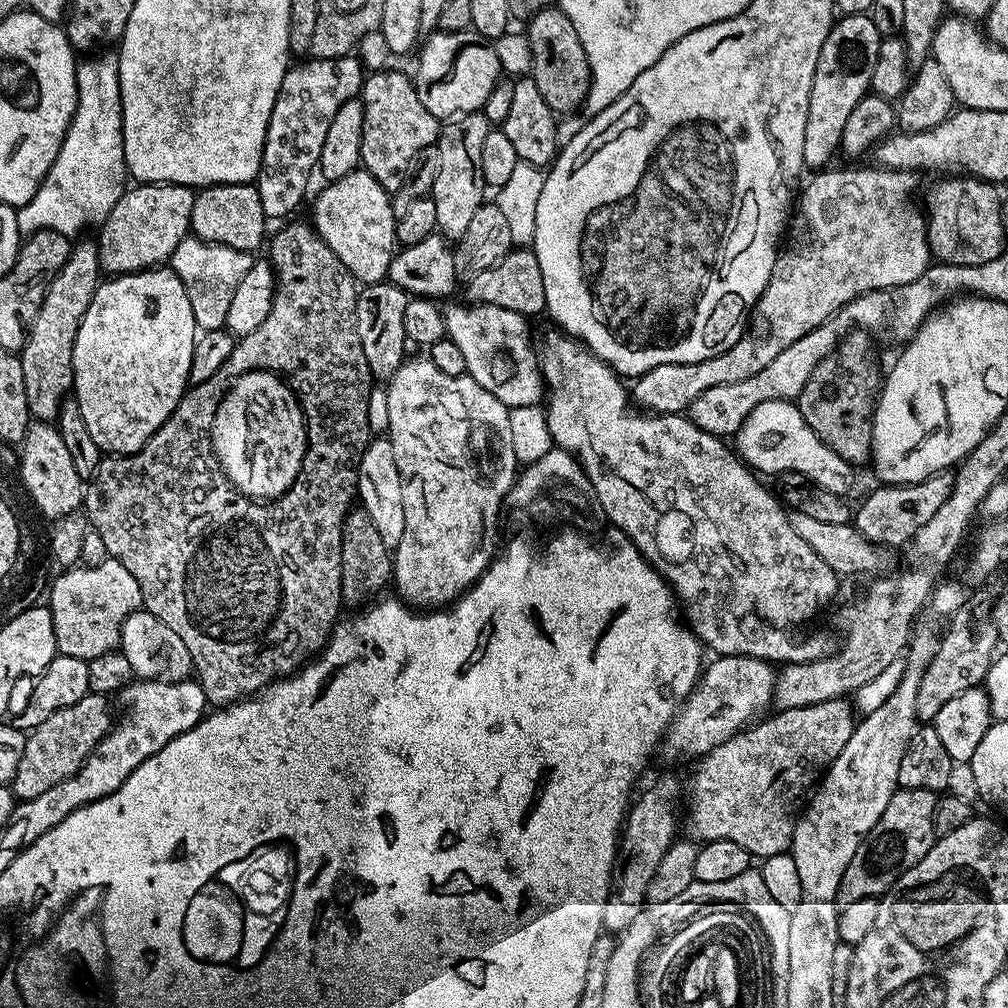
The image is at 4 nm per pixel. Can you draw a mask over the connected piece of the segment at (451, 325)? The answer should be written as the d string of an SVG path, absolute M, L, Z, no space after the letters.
M450 303L442 308L444 330L447 339L462 350L467 375L472 376L482 390L490 390L490 394L510 410L539 405L545 399L546 389L537 349L534 344L532 348L532 340L528 337L529 321L514 310L502 310L502 306Z

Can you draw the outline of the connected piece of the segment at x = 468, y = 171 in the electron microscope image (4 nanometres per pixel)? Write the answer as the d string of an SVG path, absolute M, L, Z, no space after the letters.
M483 111L465 112L463 116L449 119L441 127L440 139L435 143L438 148L438 178L434 178L430 195L434 202L436 232L449 242L459 242L462 234L466 234L467 228L470 227L474 213L486 203L486 185L482 178L482 145L486 143L486 134L489 131L490 125Z

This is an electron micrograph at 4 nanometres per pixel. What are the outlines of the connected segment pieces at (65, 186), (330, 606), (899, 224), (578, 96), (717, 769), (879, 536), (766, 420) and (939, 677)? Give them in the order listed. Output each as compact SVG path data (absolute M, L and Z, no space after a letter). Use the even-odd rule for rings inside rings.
M108 50L77 65L75 113L58 157L40 181L34 198L16 211L18 228L23 235L52 229L69 238L77 237L82 228L103 224L127 189L118 62L119 55Z
M293 219L293 220L292 220L292 221L291 221L291 222L288 222L288 223L292 223L292 222L293 222L293 224L288 224L288 223L285 223L285 224L284 224L284 225L283 225L283 226L280 226L280 227L284 227L284 226L285 226L285 228L280 228L280 229L278 229L278 230L277 230L277 232L276 232L276 237L274 237L274 238L273 238L273 240L272 240L272 256L271 256L271 255L270 255L270 263L271 263L271 266L272 266L272 269L274 269L274 271L275 271L275 272L276 272L276 294L275 294L275 296L274 296L274 302L273 302L273 303L272 303L272 305L271 305L271 306L270 306L270 314L269 314L269 315L268 315L268 317L267 317L267 318L266 318L266 322L262 322L262 326L258 326L258 330L254 330L254 334L246 334L246 335L245 335L245 336L241 336L241 337L239 337L239 339L237 339L237 342L236 342L236 345L235 345L235 346L234 346L234 350L230 350L230 358L226 358L226 362L222 362L222 366L221 366L221 367L220 367L220 370L219 370L219 372L216 372L216 373L215 373L215 374L214 374L214 378L210 378L210 379L209 379L209 380L207 380L207 381L206 381L206 382L202 382L202 383L201 383L201 384L192 384L192 385L191 385L191 387L189 387L189 388L188 388L188 389L187 389L187 391L185 391L185 393L184 393L184 397L182 397L182 399L180 399L180 401L179 401L179 402L178 402L178 406L177 406L177 407L176 407L176 409L175 409L175 410L174 410L174 414L170 414L170 418L169 418L169 419L168 419L168 421L167 421L167 422L165 422L165 424L164 424L164 425L162 425L162 426L161 426L161 428L159 428L159 430L158 430L158 431L156 431L156 433L155 433L155 434L153 434L153 436L152 436L152 437L151 437L151 438L149 438L149 440L147 440L147 442L145 442L145 444L144 444L144 445L142 445L142 446L141 446L141 448L140 448L140 449L139 449L139 450L137 450L137 451L136 451L136 452L133 452L133 453L132 453L132 455L131 455L131 456L118 456L118 455L115 455L115 454L108 454L108 455L105 455L105 456L104 456L104 457L103 457L103 459L101 459L101 462L100 462L100 465L99 465L99 466L98 466L98 470L97 470L97 471L96 471L96 474L95 474L95 476L93 476L93 477L92 477L92 479L91 479L91 481L90 481L90 483L89 483L89 484L88 484L88 485L87 485L87 488L86 488L86 491L85 491L85 493L84 493L84 503L83 503L83 505L82 505L82 508L83 508L83 511L84 511L84 512L86 512L86 513L87 513L87 517L88 517L88 523L89 523L89 525L90 525L90 528L91 528L91 531L93 531L93 532L96 532L96 533L97 533L97 534L98 534L98 538L102 538L102 542L106 542L106 550L107 550L107 551L108 551L108 554L109 554L109 557L111 557L111 559L113 559L113 560L117 560L117 561L118 561L118 562L122 562L122 566L126 566L126 570L130 570L130 574L134 574L134 578L138 578L138 586L139 586L139 587L140 587L140 589L141 589L141 590L142 590L142 598L143 598L143 599L144 599L144 603L143 603L143 605L142 605L142 608L143 608L143 611L146 611L146 612L149 612L149 613L150 613L150 614L154 614L154 615L155 615L155 616L156 616L156 617L158 617L158 618L159 618L159 620L161 620L161 621L162 621L162 622L166 622L166 626L170 626L170 630L174 630L174 634L178 634L178 638L182 638L182 642L186 642L186 650L190 650L190 658L191 658L191 659L192 659L192 666L193 666L193 669L194 669L194 676L195 676L195 679L196 679L196 680L197 680L197 681L198 681L198 682L199 682L199 684L200 684L200 685L201 685L201 686L202 686L202 690L203 690L203 691L204 691L204 699L205 699L205 701L207 701L207 703L208 703L208 704L209 704L209 705L212 705L212 706L227 706L227 705L229 705L229 704L235 704L235 703L236 703L236 701L237 701L237 700L247 700L247 699L248 699L248 697L250 697L250 696L255 696L255 695L256 695L256 693L257 693L257 692L260 692L260 691L262 691L262 690L263 690L263 689L264 689L264 688L265 688L265 686L267 686L267 685L268 685L268 684L271 684L271 683L272 683L272 681L274 681L274 680L278 680L278 679L281 679L281 678L283 678L283 677L286 677L286 676L290 676L290 675L292 675L292 673L293 673L293 672L295 672L295 671L297 671L297 670L299 670L299 669L301 669L301 668L303 668L303 667L304 667L304 665L305 665L305 664L307 664L307 663L309 663L309 661L311 661L311 660L312 660L312 659L313 659L313 657L315 657L315 656L316 656L316 655L317 655L317 654L319 654L319 653L321 653L321 652L323 652L323 650L324 650L324 647L326 647L326 646L327 646L327 645L328 645L328 641L329 641L329 640L331 640L331 639L332 639L332 630L333 630L333 628L335 628L335 627L336 627L336 625L337 625L337 623L338 623L338 621L339 621L339 620L340 620L340 619L341 619L341 616L342 616L342 613L340 613L340 608L341 608L341 609L342 609L342 597L341 597L341 595L340 595L340 579L341 579L341 578L342 578L342 570L341 570L341 569L340 569L340 539L341 539L341 538L342 538L342 526L343 526L343 524L344 524L344 520L345 520L345 519L346 519L346 517L348 517L348 514L349 514L349 511L350 511L350 509L351 509L351 508L352 508L352 507L353 507L353 504L354 504L354 501L355 501L355 500L356 500L356 499L357 499L357 496L358 496L358 493L357 493L357 490L356 490L356 473L357 473L357 471L358 471L358 469L359 469L359 467L360 467L360 459L361 459L361 458L362 458L362 456L363 456L363 454L364 454L364 451L366 451L366 450L367 450L367 448L368 448L368 445L369 445L369 443L370 443L370 435L369 435L369 436L368 436L368 395L370 395L370 394L371 394L371 392L372 392L372 387L374 387L374 381L373 381L373 379L372 379L372 375L371 375L371 374L370 374L370 370L369 370L369 369L368 369L368 367L367 367L367 366L366 366L366 354L362 354L362 342L358 342L358 330L357 330L357 329L356 329L356 319L355 319L355 318L354 318L354 310L355 310L355 309L356 309L356 293L357 293L357 291L358 291L358 281L356 281L356 279L355 279L355 278L354 278L354 277L353 277L353 276L351 276L351 275L350 275L350 273L349 273L349 272L348 272L348 271L347 271L347 270L346 270L346 266L342 266L342 262L341 262L341 261L340 261L340 259L339 259L339 258L338 258L338 254L334 254L334 250L330 250L330 246L326 246L326 242L324 242L324 241L323 241L323 240L322 240L322 238L321 238L321 237L320 237L320 235L319 235L319 234L318 234L318 233L316 233L316 229L315 229L315 228L313 228L313 227L312 227L312 225L311 225L311 223L308 223L308 222L305 222L305 221L304 221L304 224L303 224L303 222L302 222L302 221L300 221L300 220L296 220L296 221L295 221L295 220L296 220L296 219ZM254 371L266 371L266 372L273 372L273 373L275 373L275 374L279 374L279 375L280 375L280 376L281 376L281 377L283 377L283 379L284 379L284 380L285 380L285 381L286 381L286 383L287 383L287 385L288 385L288 387L289 387L289 388L291 388L291 389L292 389L292 391L293 391L293 392L295 392L295 394L296 394L296 399L297 399L297 400L299 400L299 402L300 402L300 409L302 409L302 410L303 410L303 412L304 412L304 421L305 421L305 422L306 422L306 426L307 426L307 427L308 427L308 449L307 449L307 450L306 450L306 454L305 454L305 455L304 455L304 461L303 461L303 462L302 462L302 470L301 470L301 471L300 471L300 473L299 473L299 474L298 474L298 478L297 478L297 479L296 479L296 481L294 481L294 482L293 482L293 484L292 484L292 485L291 485L291 486L290 486L290 490L286 490L286 491L285 491L285 492L284 492L284 493L282 493L282 495L281 495L281 496L277 496L277 497L276 497L276 498L275 498L275 499L271 499L271 500L269 500L269 501L267 501L267 502L261 502L261 501L259 501L259 500L257 500L257 499L252 499L252 498L251 498L251 497L249 497L249 496L244 496L244 495L243 495L243 493L241 493L241 492L240 492L240 491L239 491L239 489L237 489L237 488L236 488L236 487L235 487L235 485L233 485L233 484L232 484L232 483L231 483L231 481L229 481L229 480L228 480L228 476L227 476L227 475L226 475L226 473L224 473L224 471L223 471L223 469L222 469L222 468L221 468L221 467L220 467L220 464L219 464L219 458L218 458L218 457L217 457L217 456L216 456L216 454L215 454L215 448L214 448L214 446L213 446L213 445L212 445L212 427L213 427L213 426L214 426L214 418L215 418L215 415L216 415L216 414L218 414L218 408L219 408L219 404L220 404L220 403L221 403L221 402L223 402L223 398L224 398L224 396L225 396L225 395L226 395L226 394L227 394L227 392L228 392L228 390L229 390L229 387L230 387L230 382L233 382L233 381L236 381L236 380L237 380L237 379L239 379L239 377L240 377L240 376L242 376L242 375L245 375L245 374L247 374L247 373L248 373L248 372L254 372Z
M879 166L871 167L872 168L833 167L831 170L817 171L815 175L813 175L816 177L805 186L804 193L802 193L803 188L799 193L798 203L795 205L794 215L790 220L790 227L783 237L782 247L776 254L774 270L770 274L770 282L766 286L766 290L762 290L758 302L752 308L744 325L744 332L738 338L738 342L734 342L734 346L730 346L730 350L726 350L720 356L715 356L709 360L703 360L697 364L667 364L666 366L654 366L654 370L650 370L646 374L635 377L633 384L636 385L631 385L630 400L637 409L643 410L648 414L659 414L662 416L675 416L677 414L687 413L688 407L694 402L694 398L698 398L698 394L702 394L702 390L710 390L710 386L722 386L726 382L742 382L742 378L751 378L753 374L758 374L758 370L763 370L772 359L778 358L778 354L782 354L782 350L786 350L786 346L791 346L794 342L798 342L798 338L802 338L802 334L810 334L810 330L822 326L822 322L826 322L837 310L849 304L854 298L858 298L862 294L873 292L879 288L897 288L903 284L909 284L910 282L914 282L914 278L918 278L928 269L930 253L928 250L928 225L926 223L926 216L918 207L917 201L915 204L915 202L911 200L912 191L916 188L917 173L896 172L893 168L881 168Z
M559 6L544 8L527 21L526 35L532 51L530 78L534 86L538 86L546 106L550 106L550 110L557 114L575 113L583 105L590 90L592 75L586 50L582 50L578 30L574 30L574 22L566 18Z
M841 698L818 702L814 706L777 711L777 716L753 723L734 738L722 742L722 746L699 757L695 765L697 768L692 772L692 781L686 784L687 835L696 842L738 842L738 846L745 848L753 858L767 858L779 852L788 852L792 831L796 829L796 821L801 815L806 797L813 791L822 774L827 772L828 765L834 763L838 754L842 754L842 746L850 742L850 734L856 728L858 720L852 717L852 708L848 703L847 699Z
M951 471L939 472L917 484L889 484L876 486L876 489L855 509L854 523L871 544L879 544L889 550L903 549L934 518L942 502L954 490L955 475Z
M775 400L762 402L762 406L754 406L734 437L734 448L740 459L757 473L797 472L807 476L816 487L825 488L843 497L847 497L852 488L853 465L838 458L834 450L827 448L816 437L814 430L806 426L806 418L802 418L799 407L793 401Z
M992 582L973 588L976 589L965 595L962 606L951 613L949 620L952 621L948 624L948 633L945 631L941 635L938 654L934 654L930 666L926 666L926 674L922 674L914 705L917 721L935 721L938 710L942 710L942 706L946 706L950 698L958 698L958 694L966 690L981 687L988 668L997 655L1000 635L992 617L992 605L996 602L998 588Z

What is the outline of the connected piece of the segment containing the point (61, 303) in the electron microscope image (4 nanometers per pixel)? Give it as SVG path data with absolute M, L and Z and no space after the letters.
M84 240L73 247L70 258L66 258L66 266L58 270L56 277L48 283L42 306L38 310L38 318L28 331L28 341L18 353L22 366L22 382L26 382L26 402L31 419L36 422L52 422L60 415L60 406L69 399L73 391L72 359L74 358L74 338L78 334L78 326L86 314L86 306L90 306L90 298L94 298L96 287L102 282L100 255L93 241Z

